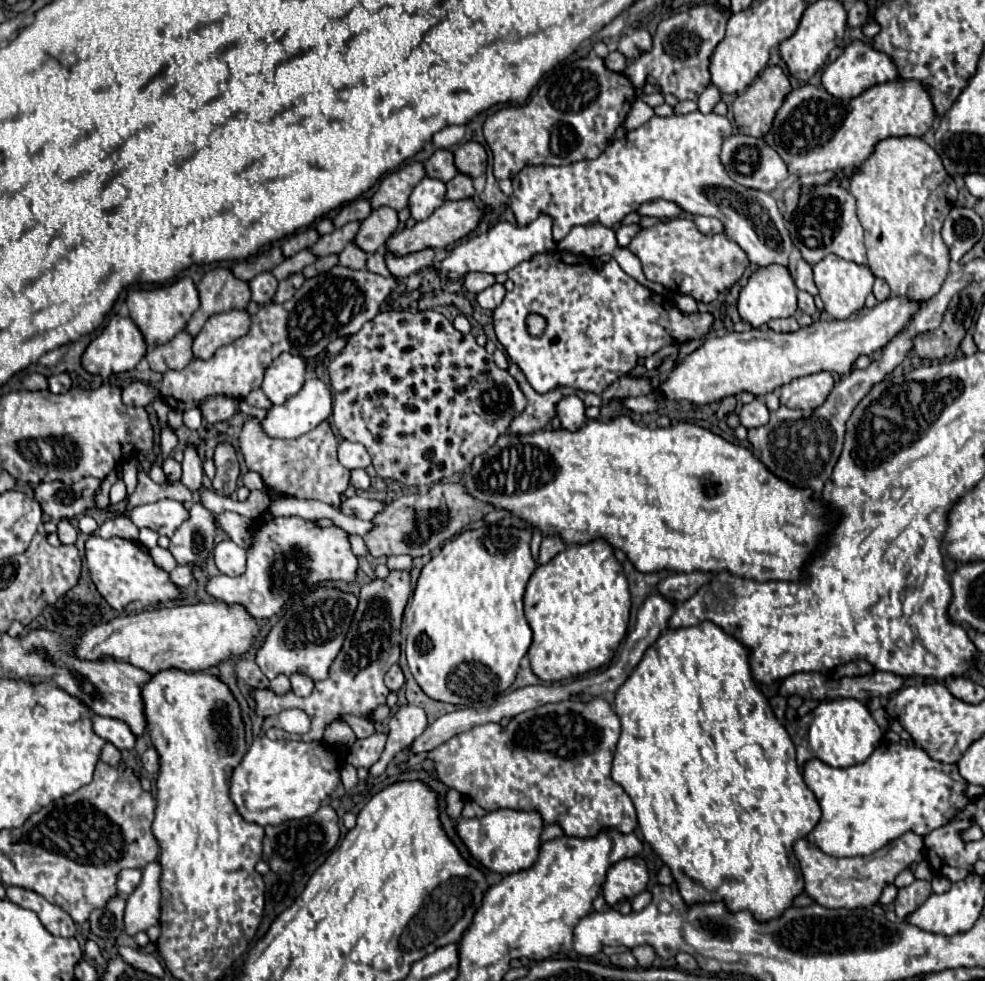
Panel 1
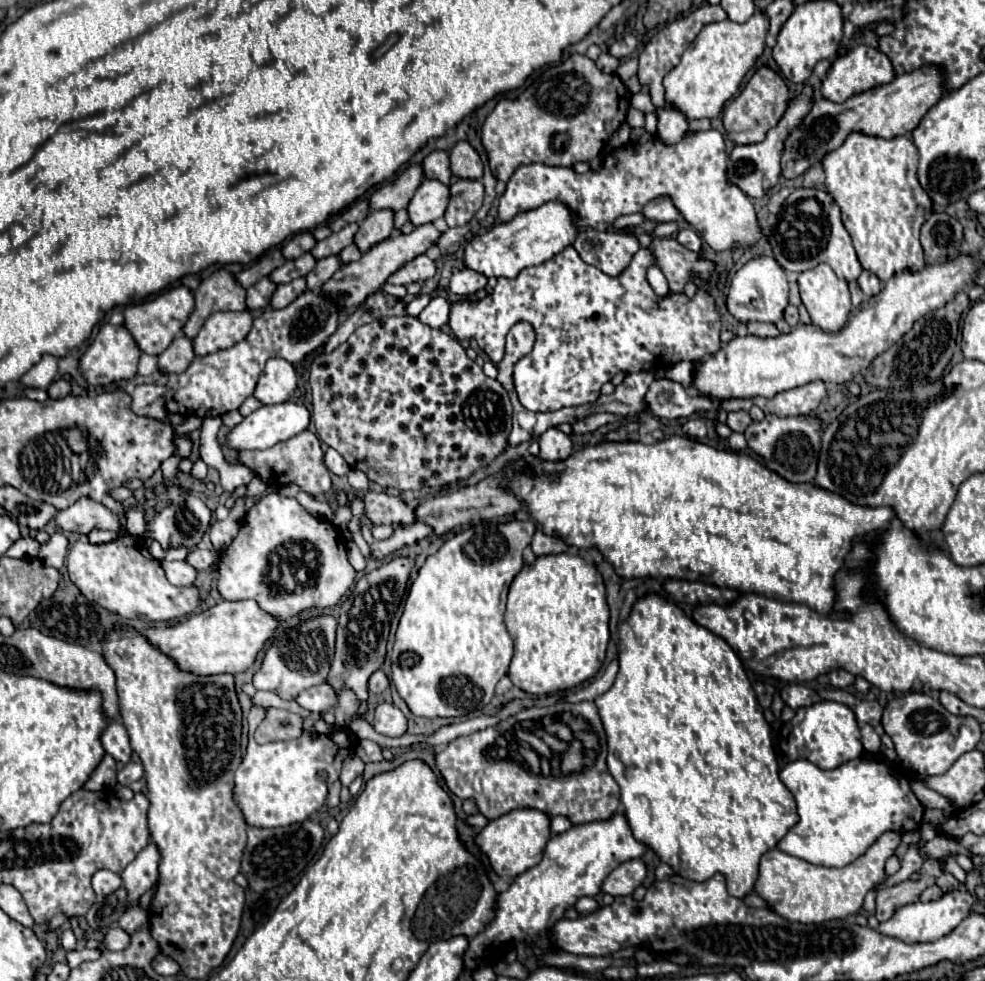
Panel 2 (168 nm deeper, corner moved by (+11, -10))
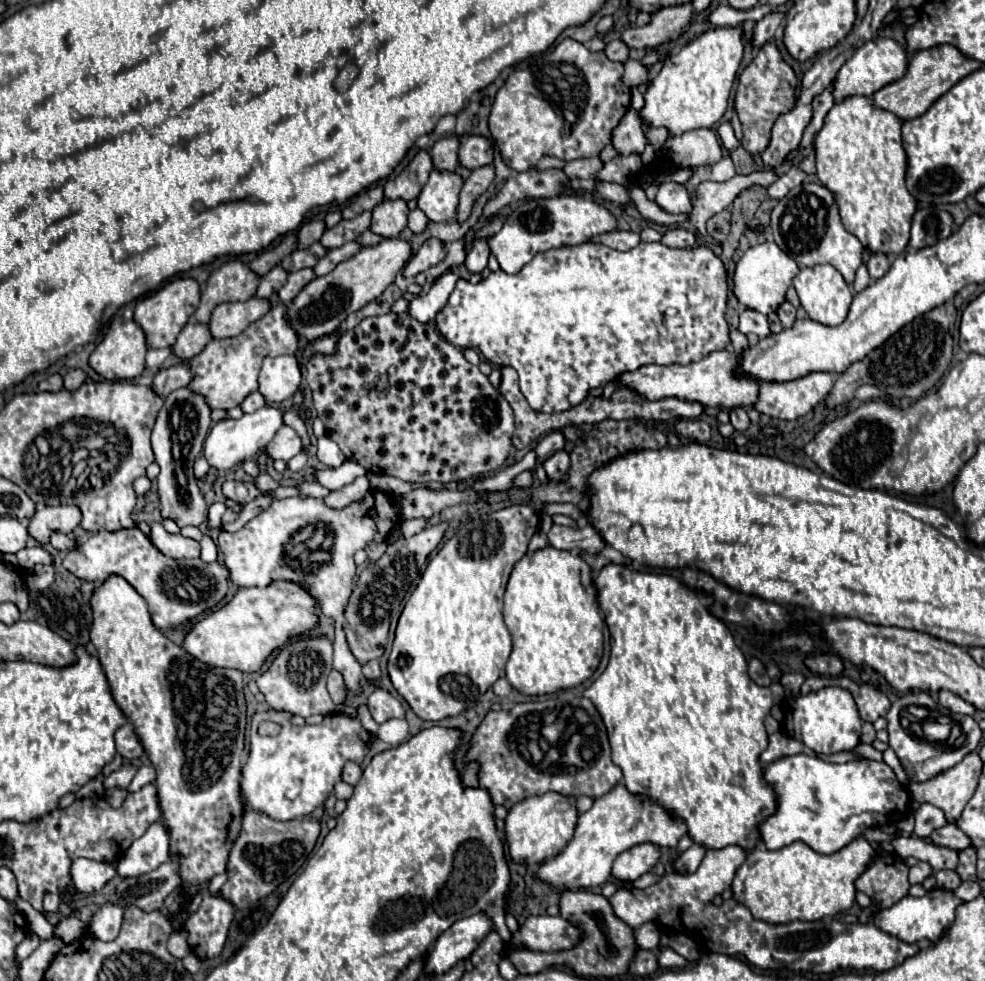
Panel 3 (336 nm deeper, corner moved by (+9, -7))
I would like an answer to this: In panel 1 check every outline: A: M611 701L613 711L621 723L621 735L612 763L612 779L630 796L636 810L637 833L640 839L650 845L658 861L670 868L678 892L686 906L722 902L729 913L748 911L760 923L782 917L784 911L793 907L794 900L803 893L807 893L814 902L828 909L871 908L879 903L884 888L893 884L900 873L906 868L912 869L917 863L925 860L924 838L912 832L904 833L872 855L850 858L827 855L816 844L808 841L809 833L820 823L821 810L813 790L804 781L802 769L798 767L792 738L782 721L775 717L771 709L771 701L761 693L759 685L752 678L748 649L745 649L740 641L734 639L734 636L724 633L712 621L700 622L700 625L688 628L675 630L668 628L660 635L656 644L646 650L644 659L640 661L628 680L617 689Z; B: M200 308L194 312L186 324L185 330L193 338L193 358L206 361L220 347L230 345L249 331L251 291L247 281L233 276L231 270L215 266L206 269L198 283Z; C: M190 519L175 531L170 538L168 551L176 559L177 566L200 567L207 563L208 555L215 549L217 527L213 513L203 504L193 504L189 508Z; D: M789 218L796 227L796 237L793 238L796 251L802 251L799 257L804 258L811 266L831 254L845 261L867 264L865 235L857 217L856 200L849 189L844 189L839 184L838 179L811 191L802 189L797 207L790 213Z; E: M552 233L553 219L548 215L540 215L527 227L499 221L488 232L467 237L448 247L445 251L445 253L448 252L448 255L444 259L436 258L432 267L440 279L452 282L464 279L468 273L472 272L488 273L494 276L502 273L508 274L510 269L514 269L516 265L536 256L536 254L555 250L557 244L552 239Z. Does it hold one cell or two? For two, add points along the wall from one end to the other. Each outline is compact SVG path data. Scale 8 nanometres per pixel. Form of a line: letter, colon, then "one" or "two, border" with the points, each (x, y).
A: two, border (806, 838), (801, 837), (793, 845), (794, 857), (805, 892)
B: two, border (247, 310), (234, 308), (213, 314), (203, 324), (194, 338)
C: one
D: one
E: one

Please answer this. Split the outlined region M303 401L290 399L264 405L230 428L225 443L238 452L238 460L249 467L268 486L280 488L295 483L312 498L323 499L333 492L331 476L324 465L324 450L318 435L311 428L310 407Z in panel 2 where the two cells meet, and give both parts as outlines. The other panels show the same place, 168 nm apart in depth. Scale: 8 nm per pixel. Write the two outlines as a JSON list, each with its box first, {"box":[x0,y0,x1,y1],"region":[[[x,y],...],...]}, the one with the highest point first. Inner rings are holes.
[{"box":[225,399,311,451],"region":[[[290,399],[283,403],[264,405],[259,409],[243,418],[241,423],[230,428],[227,433],[225,443],[227,447],[233,451],[248,451],[269,449],[277,443],[282,443],[295,435],[307,430],[311,427],[310,407],[309,405],[301,405],[303,401],[295,401]]]},{"box":[238,427,333,499],"region":[[[309,427],[299,435],[277,443],[269,449],[239,451],[238,460],[255,472],[267,486],[280,488],[295,483],[312,498],[323,499],[326,494],[331,495],[333,492],[330,472],[324,465],[324,450],[325,447],[318,439],[318,435],[313,428]]]}]

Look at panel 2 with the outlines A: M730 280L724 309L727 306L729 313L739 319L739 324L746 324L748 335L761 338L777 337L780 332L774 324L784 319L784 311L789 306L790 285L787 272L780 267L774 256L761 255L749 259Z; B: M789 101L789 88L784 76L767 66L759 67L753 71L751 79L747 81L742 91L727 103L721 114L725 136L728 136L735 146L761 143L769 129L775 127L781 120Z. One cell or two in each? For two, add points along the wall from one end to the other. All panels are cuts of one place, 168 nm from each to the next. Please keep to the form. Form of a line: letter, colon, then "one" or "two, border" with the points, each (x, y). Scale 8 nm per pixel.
A: two, border (774, 323), (752, 320), (746, 324)
B: one

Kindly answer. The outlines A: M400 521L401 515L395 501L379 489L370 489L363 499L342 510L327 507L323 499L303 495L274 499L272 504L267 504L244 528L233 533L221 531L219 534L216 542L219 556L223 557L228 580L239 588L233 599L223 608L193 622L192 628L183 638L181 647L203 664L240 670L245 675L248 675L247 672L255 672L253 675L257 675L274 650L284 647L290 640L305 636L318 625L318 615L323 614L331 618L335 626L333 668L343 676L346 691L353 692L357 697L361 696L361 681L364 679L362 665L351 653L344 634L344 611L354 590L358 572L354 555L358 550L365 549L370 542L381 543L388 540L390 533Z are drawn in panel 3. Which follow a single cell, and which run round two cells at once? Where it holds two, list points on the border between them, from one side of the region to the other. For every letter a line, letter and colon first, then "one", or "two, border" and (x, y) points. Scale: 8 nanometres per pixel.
A: two, border (239, 588), (264, 587), (276, 580), (290, 581), (315, 601), (318, 614)

